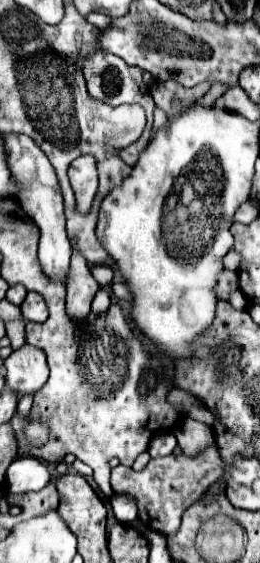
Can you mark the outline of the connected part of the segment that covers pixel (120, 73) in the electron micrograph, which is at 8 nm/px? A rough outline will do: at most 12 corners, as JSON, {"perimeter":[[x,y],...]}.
{"perimeter":[[95,51],[81,59],[91,97],[107,105],[137,103],[147,113],[143,135],[121,149],[137,163],[151,137],[153,97],[143,71]]}

